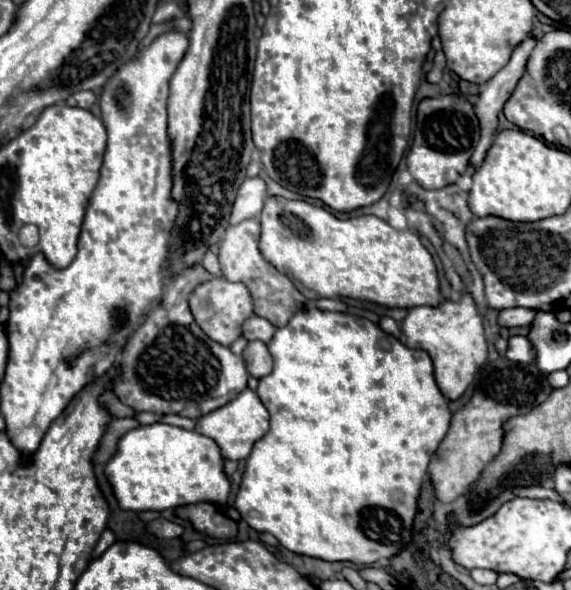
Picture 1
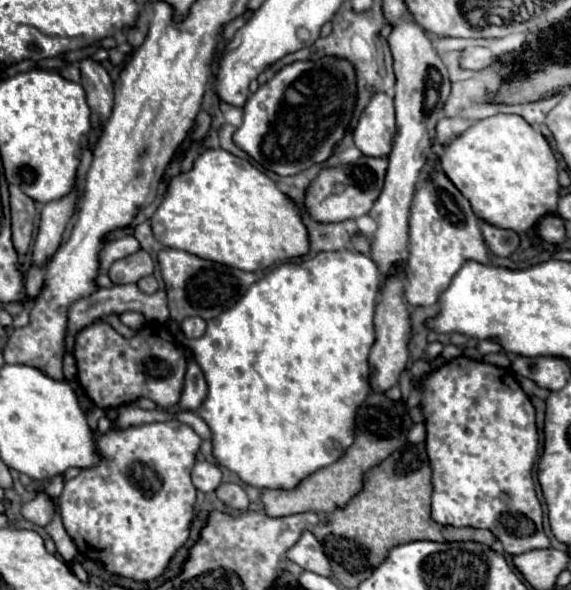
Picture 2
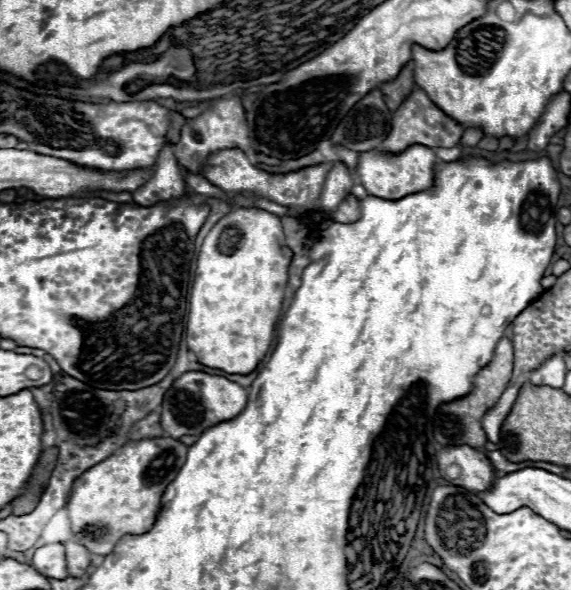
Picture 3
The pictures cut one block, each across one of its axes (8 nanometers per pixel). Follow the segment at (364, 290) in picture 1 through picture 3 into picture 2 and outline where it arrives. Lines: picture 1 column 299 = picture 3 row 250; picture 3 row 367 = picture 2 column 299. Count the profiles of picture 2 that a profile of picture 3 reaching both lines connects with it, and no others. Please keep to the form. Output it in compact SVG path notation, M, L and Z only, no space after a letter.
M222 148L204 150L196 158L194 168L190 172L178 174L170 182L168 196L154 212L150 224L156 240L160 240L164 246L184 250L200 258L240 268L246 272L266 270L276 262L306 256L310 250L308 228L302 222L302 212L296 206L296 202L290 196L286 196L274 180L256 170L248 160L238 158Z

